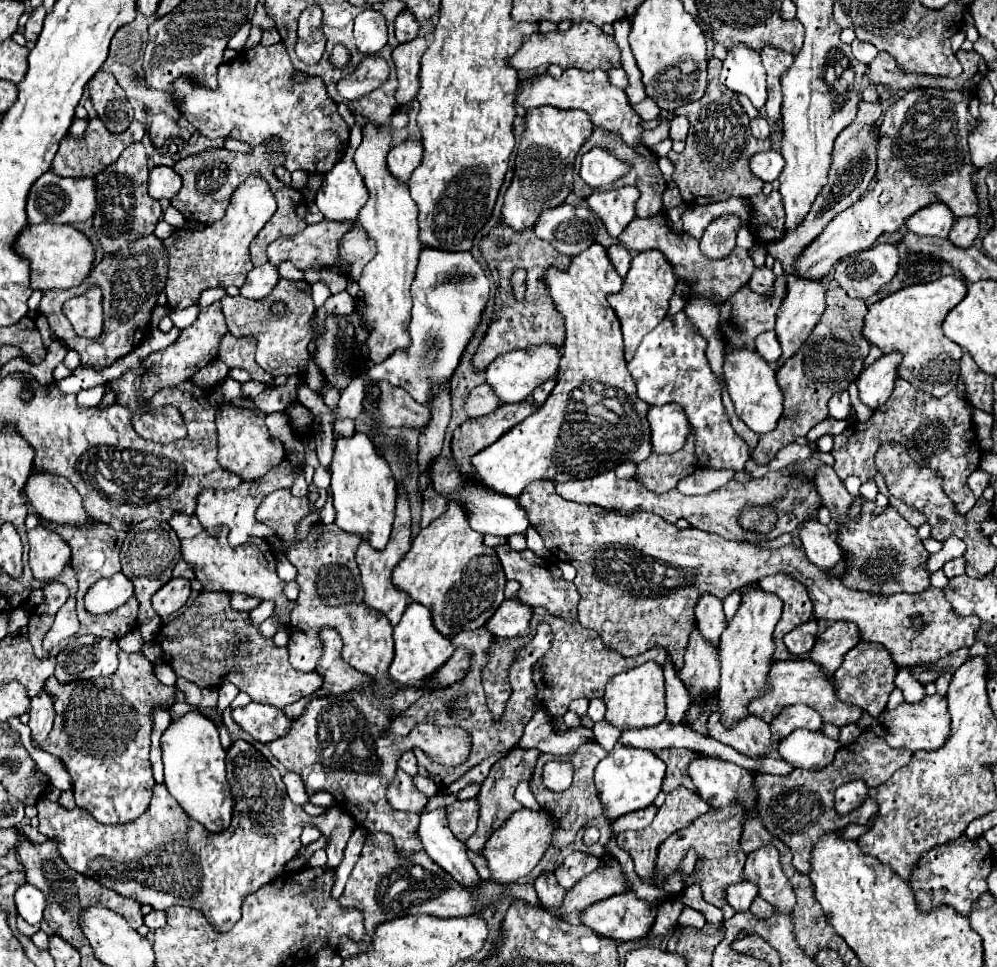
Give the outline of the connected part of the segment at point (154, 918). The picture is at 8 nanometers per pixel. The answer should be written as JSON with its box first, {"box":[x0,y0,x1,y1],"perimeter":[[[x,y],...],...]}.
{"box":[145,912,167,930],"perimeter":[[[151,912],[151,914],[145,916],[145,924],[147,924],[151,930],[157,930],[157,928],[161,928],[161,926],[165,924],[165,918],[167,918],[165,912]]]}

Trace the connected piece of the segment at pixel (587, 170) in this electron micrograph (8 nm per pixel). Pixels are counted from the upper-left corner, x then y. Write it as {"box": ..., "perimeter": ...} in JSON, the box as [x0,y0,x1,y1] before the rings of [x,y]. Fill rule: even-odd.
{"box":[579,146,631,186],"perimeter":[[[595,146],[581,156],[579,176],[589,186],[611,186],[613,182],[623,178],[627,174],[627,170],[631,170],[631,166],[627,166],[627,162],[623,162],[621,158],[611,154],[607,148]]]}

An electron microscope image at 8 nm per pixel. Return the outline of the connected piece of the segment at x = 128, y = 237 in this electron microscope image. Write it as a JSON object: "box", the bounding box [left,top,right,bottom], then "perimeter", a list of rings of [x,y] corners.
{"box":[93,142,161,254],"perimeter":[[[133,142],[123,150],[119,156],[119,162],[115,162],[111,168],[97,174],[97,208],[93,214],[93,230],[97,232],[99,246],[105,254],[123,254],[131,242],[153,234],[155,224],[161,218],[161,204],[159,200],[153,200],[147,192],[147,154],[145,146],[141,142]]]}

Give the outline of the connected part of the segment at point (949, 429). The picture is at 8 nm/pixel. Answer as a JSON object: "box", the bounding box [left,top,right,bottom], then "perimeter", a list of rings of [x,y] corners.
{"box":[831,378,981,514],"perimeter":[[[897,378],[891,398],[879,410],[875,410],[867,422],[855,422],[843,434],[833,436],[835,442],[831,450],[831,456],[835,458],[833,470],[837,472],[839,478],[847,478],[855,474],[863,482],[875,480],[877,488],[885,488],[883,476],[873,468],[873,456],[883,442],[897,440],[913,448],[915,454],[925,454],[925,462],[928,466],[933,464],[929,467],[939,471],[942,476],[943,490],[955,502],[956,512],[967,514],[977,500],[967,486],[967,476],[979,466],[981,448],[973,430],[967,400],[965,402],[963,400],[965,400],[965,388],[961,380],[955,392],[949,392],[943,398],[933,398],[927,392],[915,390],[915,386],[911,386],[907,380]]]}

